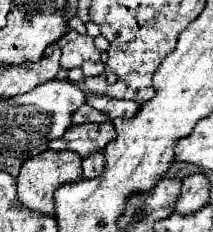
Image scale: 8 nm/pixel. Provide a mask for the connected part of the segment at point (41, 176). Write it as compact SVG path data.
M46 150L44 154L38 154L36 158L30 158L22 164L20 176L18 176L18 198L28 210L54 214L54 190L62 186L64 182L76 182L82 178L82 158L74 152L54 152Z

